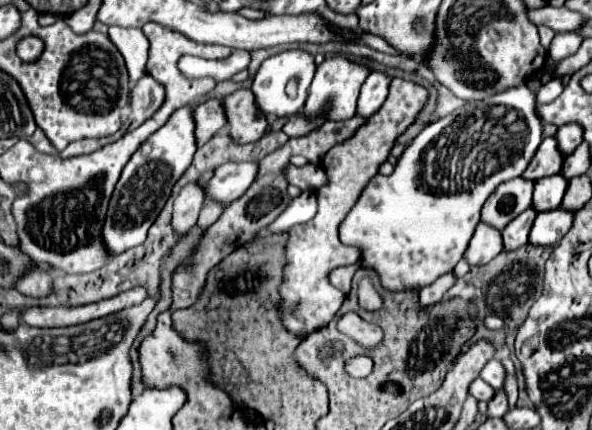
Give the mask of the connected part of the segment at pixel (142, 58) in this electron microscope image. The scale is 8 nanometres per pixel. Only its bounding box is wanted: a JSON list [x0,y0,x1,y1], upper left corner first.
[108,28,148,86]

